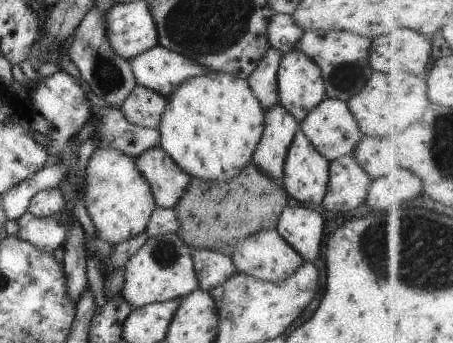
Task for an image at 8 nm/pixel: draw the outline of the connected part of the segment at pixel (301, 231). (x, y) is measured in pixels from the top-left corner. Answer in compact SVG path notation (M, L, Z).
M287 206L279 218L276 230L305 262L318 258L324 238L324 217L316 210Z

